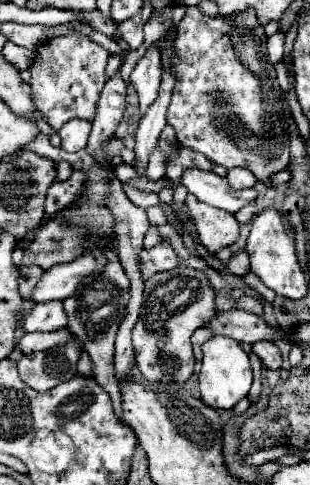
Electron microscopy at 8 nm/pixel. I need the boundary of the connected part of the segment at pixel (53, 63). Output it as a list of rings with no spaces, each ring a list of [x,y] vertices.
[[[78,30],[70,32],[64,38],[46,40],[36,48],[34,60],[30,64],[30,98],[34,100],[36,108],[44,114],[46,122],[52,126],[54,132],[58,132],[68,120],[74,118],[90,122],[94,120],[96,102],[104,88],[104,70],[108,58],[108,50],[82,36]]]

